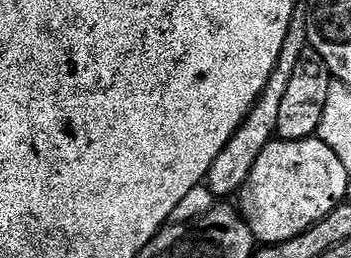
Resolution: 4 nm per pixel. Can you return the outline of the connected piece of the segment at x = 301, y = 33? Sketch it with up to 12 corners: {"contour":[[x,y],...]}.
{"contour":[[306,17],[289,24],[255,107],[213,160],[216,199],[238,195],[276,137],[289,76],[308,49]]}

